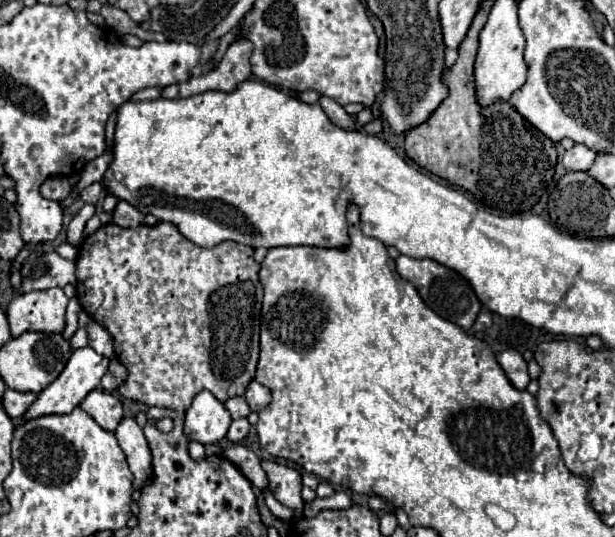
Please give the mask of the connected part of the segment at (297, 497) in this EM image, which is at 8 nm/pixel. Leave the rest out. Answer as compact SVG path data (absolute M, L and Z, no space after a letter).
M261 461L267 477L269 477L269 489L273 497L291 509L303 509L301 499L301 475L297 469L291 469L287 465L275 463L275 461Z

